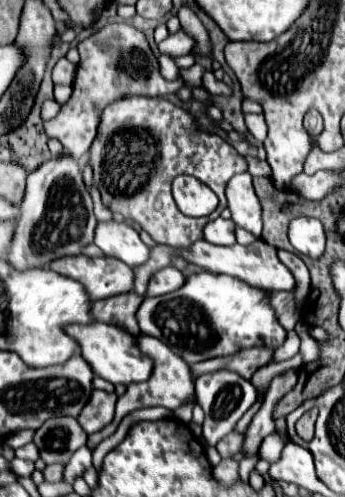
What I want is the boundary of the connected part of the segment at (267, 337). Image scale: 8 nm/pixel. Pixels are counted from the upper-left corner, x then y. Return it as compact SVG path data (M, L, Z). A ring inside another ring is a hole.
M209 271L187 277L185 285L175 293L143 299L137 321L145 335L169 345L189 365L211 357L233 355L237 349L271 347L275 351L285 341L285 329L279 325L261 289L237 281L231 275Z

